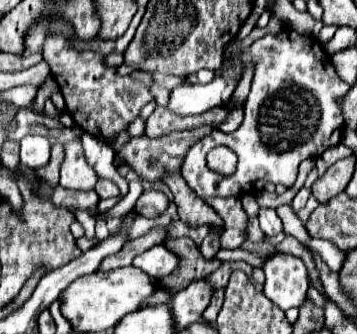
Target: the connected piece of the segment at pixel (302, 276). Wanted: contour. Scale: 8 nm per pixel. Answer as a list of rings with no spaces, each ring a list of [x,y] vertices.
[[[275,251],[263,259],[265,285],[263,293],[281,309],[301,307],[307,299],[309,273],[303,259]]]

